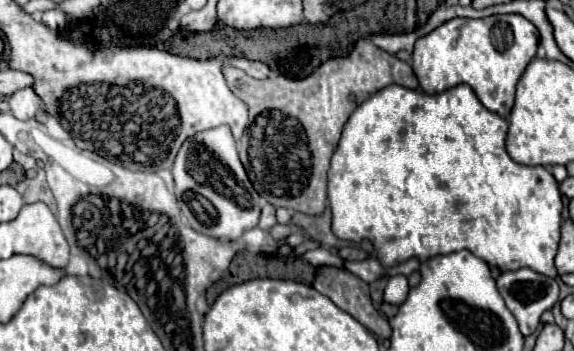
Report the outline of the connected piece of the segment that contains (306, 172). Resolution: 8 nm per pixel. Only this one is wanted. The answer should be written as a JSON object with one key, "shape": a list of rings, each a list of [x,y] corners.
{"shape":[[[358,39],[354,43],[354,49],[346,57],[332,57],[326,63],[322,63],[312,75],[304,79],[288,79],[286,75],[274,75],[268,79],[254,79],[246,75],[242,69],[236,67],[222,67],[224,79],[234,95],[238,95],[246,105],[250,107],[250,121],[248,127],[240,139],[238,153],[240,161],[254,185],[254,189],[274,207],[286,207],[292,211],[300,211],[306,215],[320,215],[326,207],[326,173],[330,167],[330,157],[338,147],[340,133],[344,129],[344,123],[352,115],[352,111],[366,101],[376,91],[384,89],[386,85],[402,85],[408,89],[418,87],[418,79],[412,71],[412,67],[406,61],[400,61],[398,57],[382,51],[368,39]]]}

